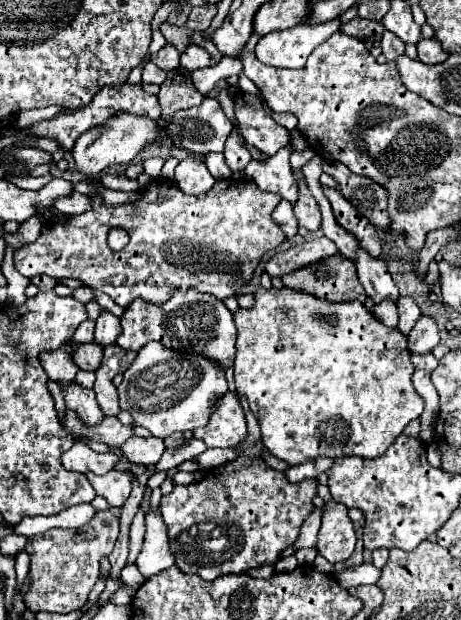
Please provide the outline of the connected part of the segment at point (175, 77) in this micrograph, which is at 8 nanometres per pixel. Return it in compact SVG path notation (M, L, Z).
M180 66L168 72L166 82L160 86L158 102L162 106L162 116L170 120L176 110L186 110L202 102L202 94L194 88L190 74Z

